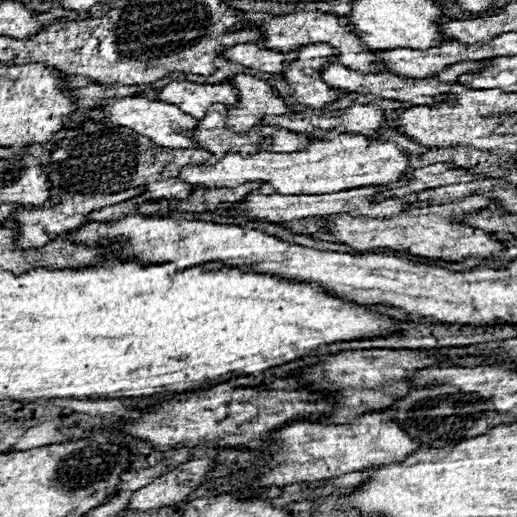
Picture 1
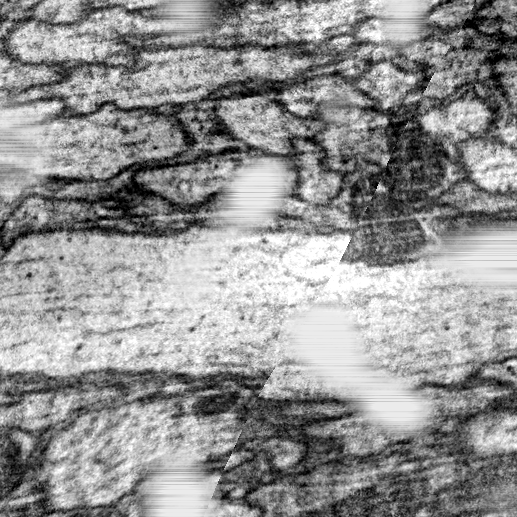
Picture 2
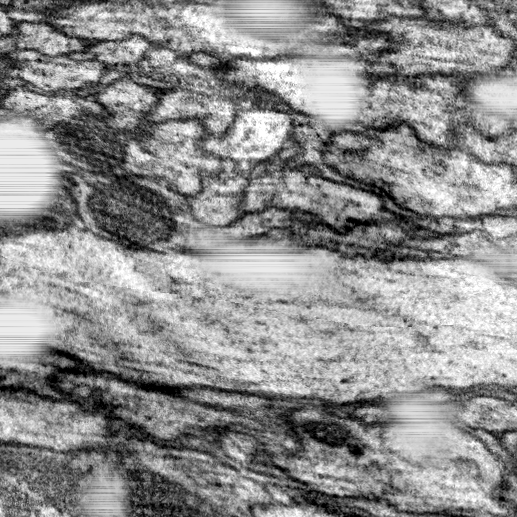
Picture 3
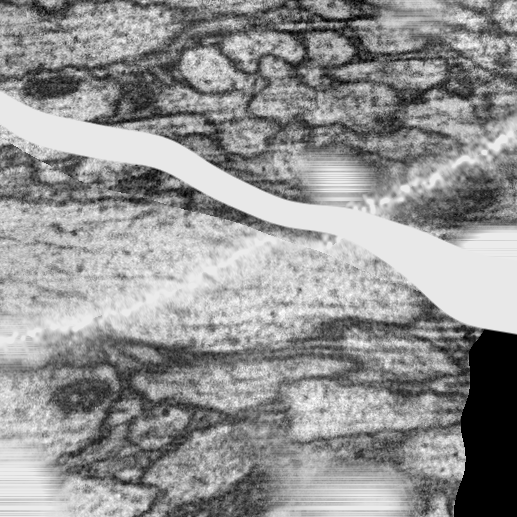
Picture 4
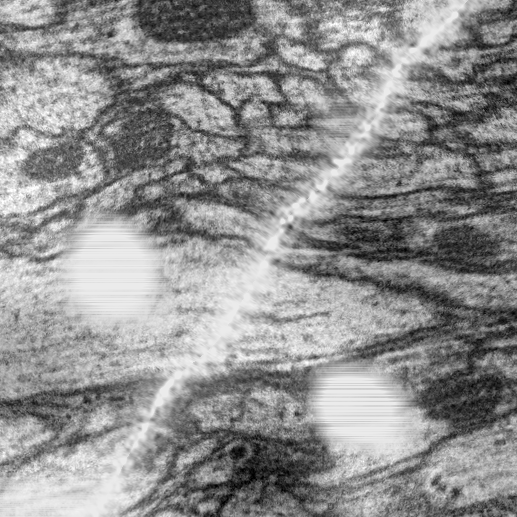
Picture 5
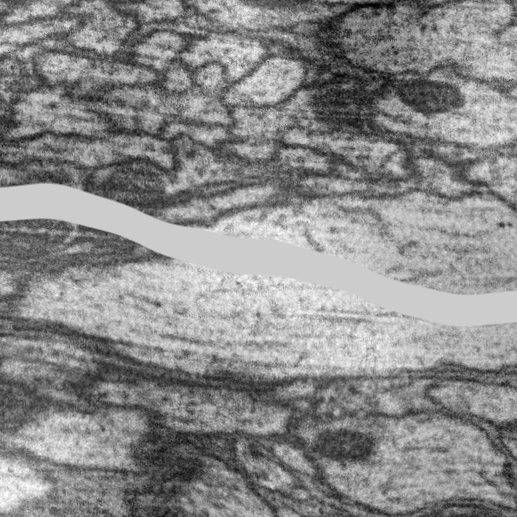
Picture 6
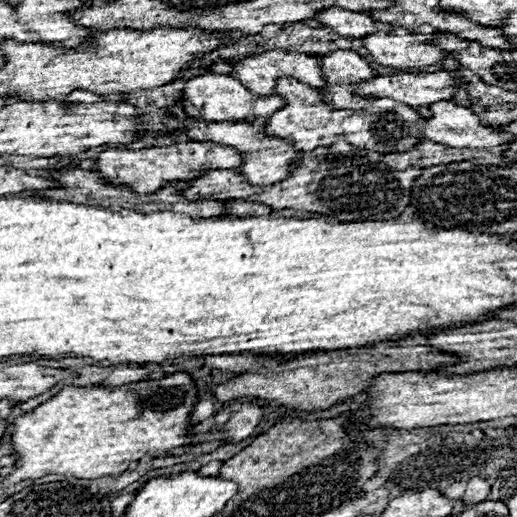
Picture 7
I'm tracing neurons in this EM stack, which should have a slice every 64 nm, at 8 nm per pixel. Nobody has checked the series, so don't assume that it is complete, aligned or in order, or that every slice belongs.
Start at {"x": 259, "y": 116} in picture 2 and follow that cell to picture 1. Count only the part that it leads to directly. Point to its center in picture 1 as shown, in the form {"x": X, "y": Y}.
{"x": 167, "y": 127}

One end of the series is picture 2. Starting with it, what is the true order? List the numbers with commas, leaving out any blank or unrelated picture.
2, 3, 7, 4, 6, 5, 1

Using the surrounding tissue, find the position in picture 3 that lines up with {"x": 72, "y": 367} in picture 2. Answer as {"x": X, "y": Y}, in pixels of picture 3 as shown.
{"x": 451, "y": 378}

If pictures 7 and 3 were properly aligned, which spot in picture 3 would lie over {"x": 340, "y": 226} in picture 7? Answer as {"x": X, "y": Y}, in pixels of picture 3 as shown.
{"x": 145, "y": 258}

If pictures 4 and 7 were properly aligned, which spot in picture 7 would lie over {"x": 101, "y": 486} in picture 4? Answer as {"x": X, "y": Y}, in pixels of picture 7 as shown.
{"x": 178, "y": 483}

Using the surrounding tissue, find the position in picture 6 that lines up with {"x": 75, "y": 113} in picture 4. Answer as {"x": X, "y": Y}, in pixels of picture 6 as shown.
{"x": 400, "y": 124}

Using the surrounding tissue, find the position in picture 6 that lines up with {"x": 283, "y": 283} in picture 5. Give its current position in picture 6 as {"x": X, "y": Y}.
{"x": 194, "y": 276}

